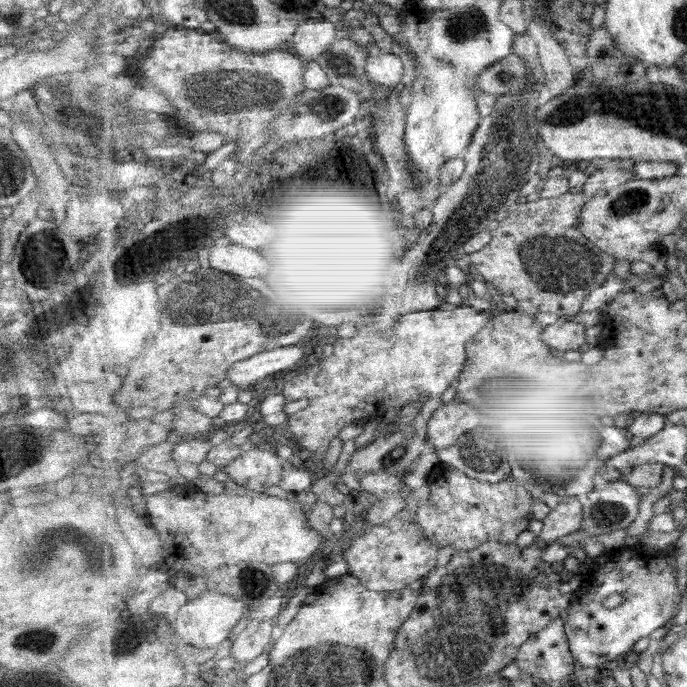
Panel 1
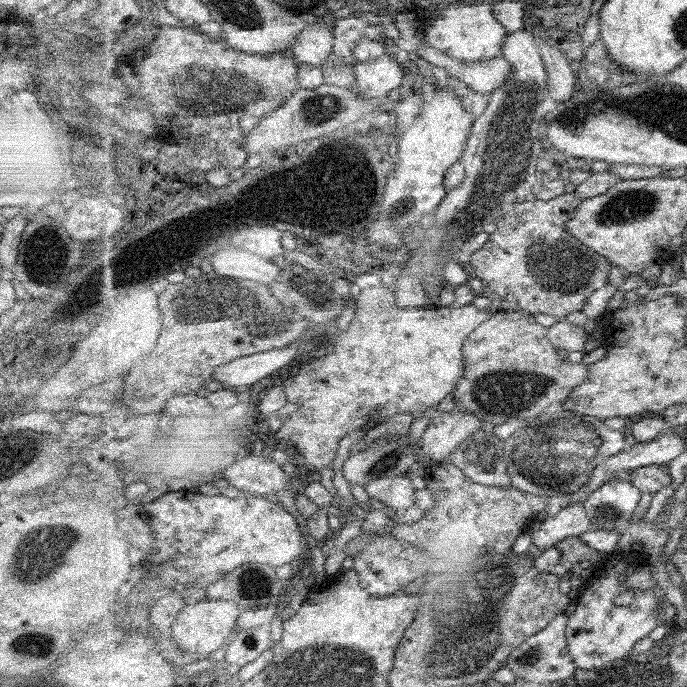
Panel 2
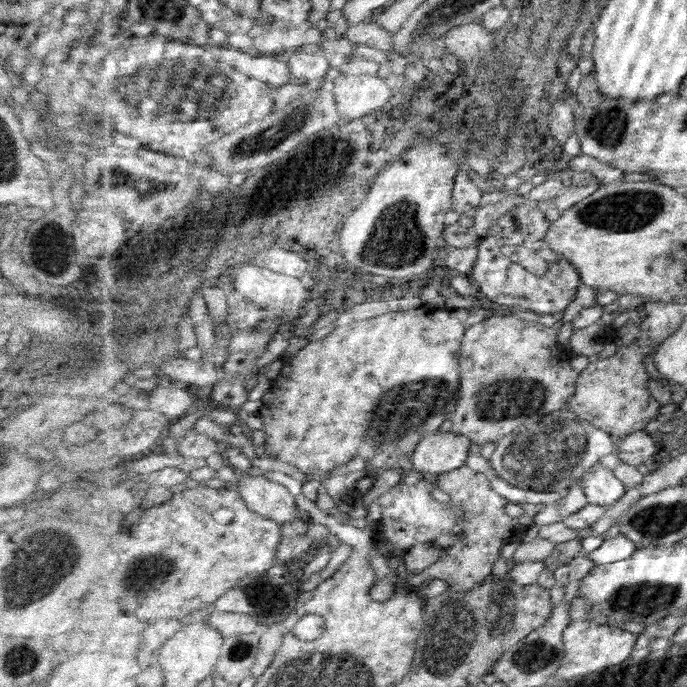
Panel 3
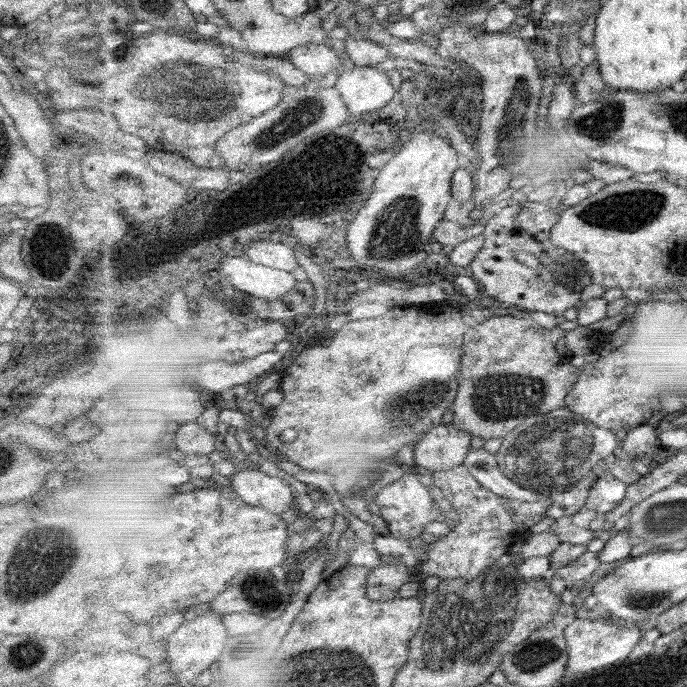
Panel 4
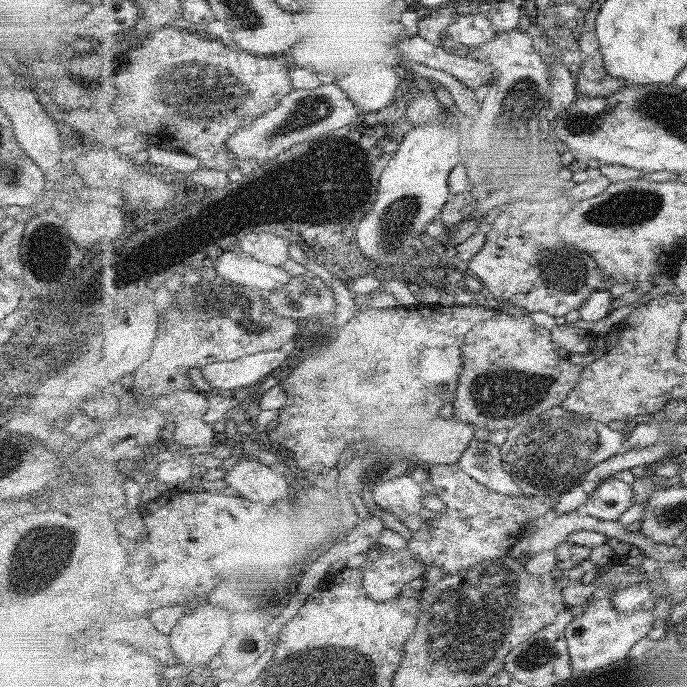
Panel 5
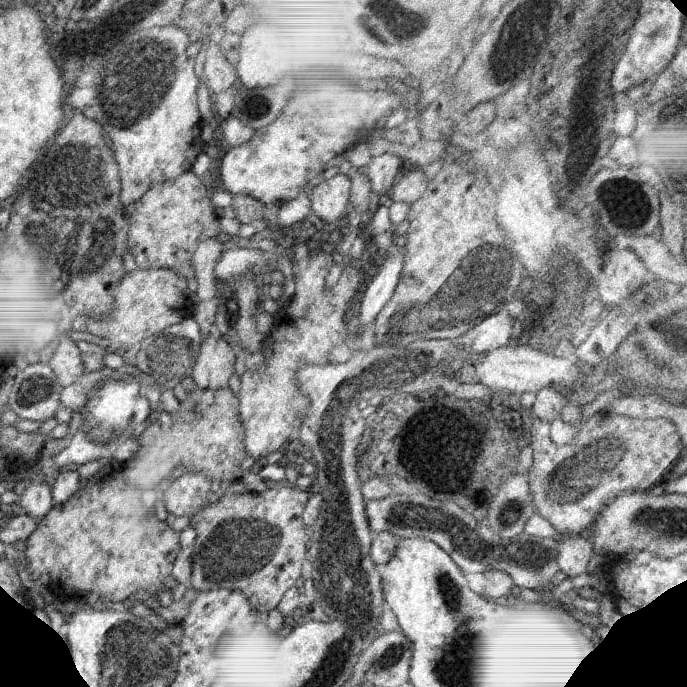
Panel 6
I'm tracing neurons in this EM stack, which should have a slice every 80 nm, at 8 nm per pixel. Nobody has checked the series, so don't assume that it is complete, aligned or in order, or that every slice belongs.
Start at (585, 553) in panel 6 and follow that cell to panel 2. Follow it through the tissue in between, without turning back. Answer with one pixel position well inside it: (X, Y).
(315, 45)

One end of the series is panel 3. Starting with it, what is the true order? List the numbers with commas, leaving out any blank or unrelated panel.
3, 4, 5, 2, 1, 6

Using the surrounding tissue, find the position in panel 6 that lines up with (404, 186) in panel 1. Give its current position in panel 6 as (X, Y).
(403, 501)

